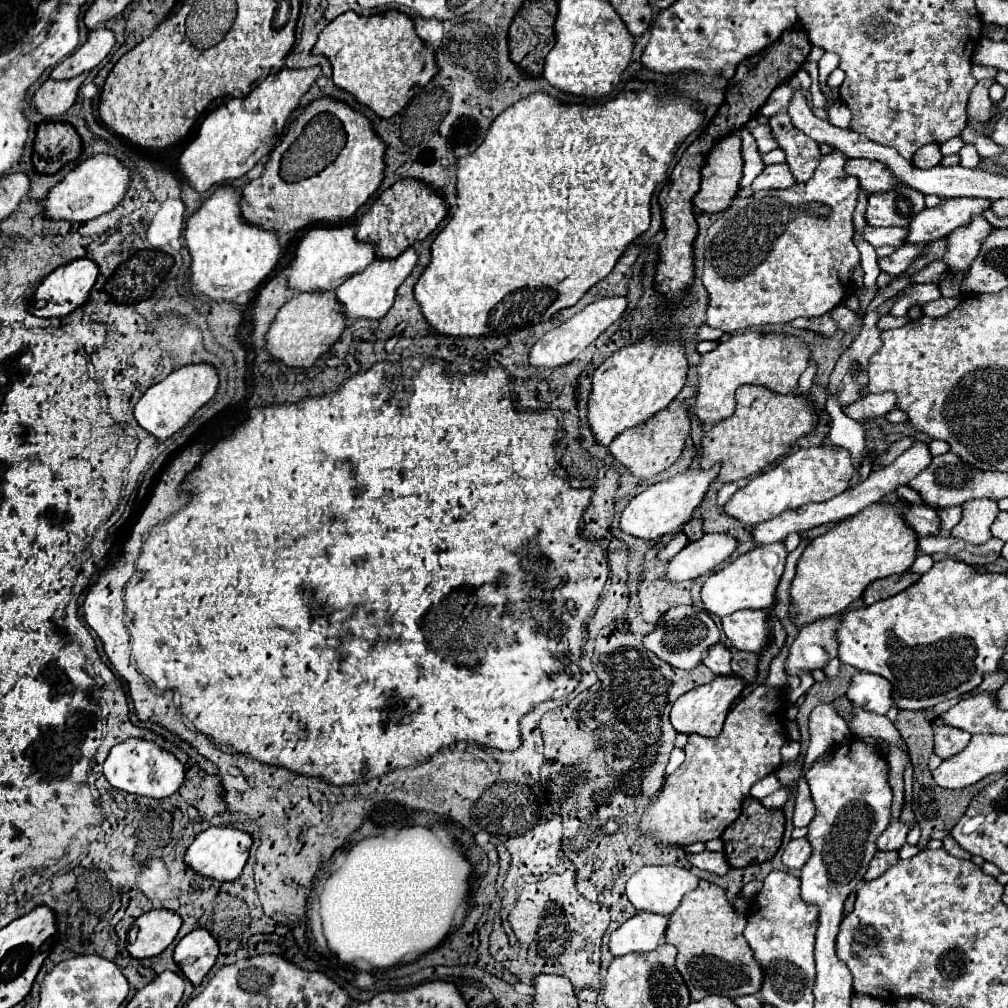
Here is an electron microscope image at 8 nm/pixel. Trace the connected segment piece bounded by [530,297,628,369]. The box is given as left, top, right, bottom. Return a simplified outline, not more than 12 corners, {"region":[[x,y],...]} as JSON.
{"region":[[604,297],[538,339],[534,369],[570,363],[628,307]]}

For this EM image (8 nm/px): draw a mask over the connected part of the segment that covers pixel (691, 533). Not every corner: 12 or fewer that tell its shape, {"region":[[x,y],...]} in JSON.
{"region":[[698,517],[684,525],[684,533],[690,541],[704,535],[704,521]]}

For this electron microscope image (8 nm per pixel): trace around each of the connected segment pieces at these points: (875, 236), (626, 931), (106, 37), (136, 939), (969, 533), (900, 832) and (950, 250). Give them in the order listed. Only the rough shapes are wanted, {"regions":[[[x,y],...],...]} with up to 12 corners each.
{"regions":[[[867,225],[862,237],[874,245],[900,247],[906,227]],[[640,911],[610,935],[614,957],[656,949],[668,915]],[[98,27],[56,65],[52,79],[94,69],[114,47],[114,31]],[[172,909],[140,915],[128,931],[136,959],[160,955],[182,919]],[[974,499],[950,533],[982,545],[992,539],[996,501]],[[892,821],[878,837],[880,851],[900,849],[912,823]],[[984,217],[948,235],[942,261],[968,271],[990,233]]]}

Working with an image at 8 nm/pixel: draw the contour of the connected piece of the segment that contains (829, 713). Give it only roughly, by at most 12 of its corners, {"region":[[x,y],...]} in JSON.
{"region":[[830,703],[810,715],[810,747],[804,773],[832,739],[848,741],[852,731]]}

